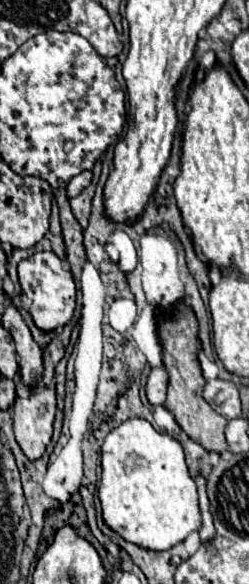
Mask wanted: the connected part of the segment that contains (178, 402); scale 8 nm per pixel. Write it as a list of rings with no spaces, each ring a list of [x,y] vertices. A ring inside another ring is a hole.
[[[180,304],[176,316],[172,320],[162,322],[160,326],[160,336],[162,336],[162,346],[164,346],[164,366],[168,370],[170,376],[170,384],[168,384],[168,398],[164,402],[164,408],[168,408],[176,422],[180,424],[180,428],[194,440],[200,442],[200,446],[204,446],[208,452],[226,452],[228,444],[224,438],[224,428],[228,424],[228,420],[224,416],[220,416],[216,410],[212,410],[204,398],[202,398],[202,388],[204,388],[204,376],[198,364],[198,322],[192,314],[192,310],[188,310],[184,304]]]

